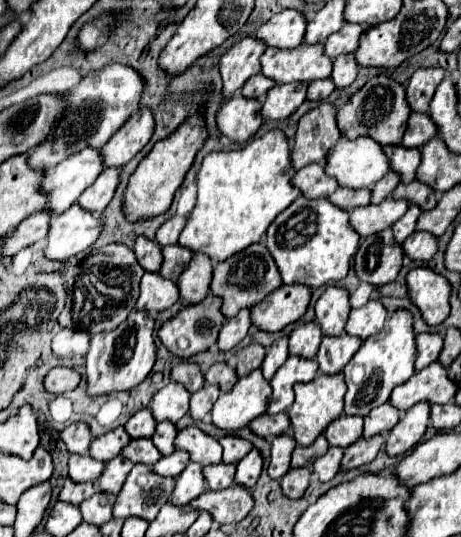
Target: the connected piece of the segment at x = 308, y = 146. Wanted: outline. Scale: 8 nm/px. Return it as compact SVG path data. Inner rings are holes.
M321 104L299 120L295 144L291 146L291 166L299 170L313 162L323 162L331 146L341 138L335 124L335 108Z

